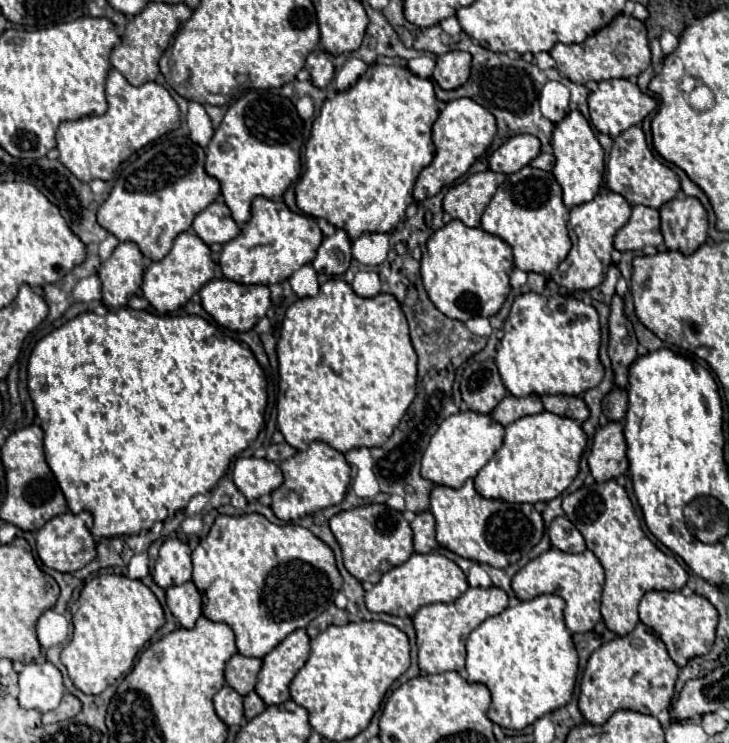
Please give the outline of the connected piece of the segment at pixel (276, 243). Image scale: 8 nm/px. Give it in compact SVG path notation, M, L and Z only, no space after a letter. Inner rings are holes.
M255 197L251 205L251 219L233 241L223 245L219 265L227 279L251 285L273 285L289 279L305 263L311 263L323 241L323 233L317 221L309 215L293 213L283 201L271 201L267 197Z

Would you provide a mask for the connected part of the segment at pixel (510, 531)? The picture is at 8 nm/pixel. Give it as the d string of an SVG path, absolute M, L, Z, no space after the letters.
M473 479L461 489L435 485L431 491L431 513L437 521L437 541L449 551L493 567L507 567L527 555L543 537L545 523L533 505L507 505L499 499L485 499L475 491Z

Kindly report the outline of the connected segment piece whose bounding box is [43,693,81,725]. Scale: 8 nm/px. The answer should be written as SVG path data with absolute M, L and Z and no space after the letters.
M67 693L67 695L61 699L61 703L59 703L57 709L47 711L47 713L43 715L43 721L45 721L45 725L57 723L57 721L65 721L65 719L75 717L79 711L81 711L81 701L79 701L75 695Z

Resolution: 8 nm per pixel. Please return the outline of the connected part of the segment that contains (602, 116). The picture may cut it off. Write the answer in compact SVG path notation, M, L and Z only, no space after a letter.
M609 79L609 81L601 81L599 87L589 95L589 115L591 121L595 125L597 131L609 135L609 137L617 137L621 131L639 125L653 109L655 109L657 101L651 95L645 95L635 83L631 83L629 79Z

